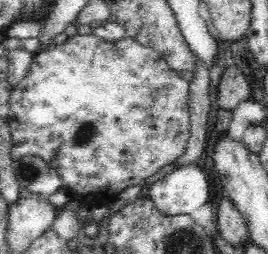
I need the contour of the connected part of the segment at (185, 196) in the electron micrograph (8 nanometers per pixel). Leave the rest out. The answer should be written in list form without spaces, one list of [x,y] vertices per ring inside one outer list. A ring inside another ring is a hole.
[[[179,166],[149,187],[156,209],[166,215],[191,214],[208,202],[208,179],[199,166]]]

